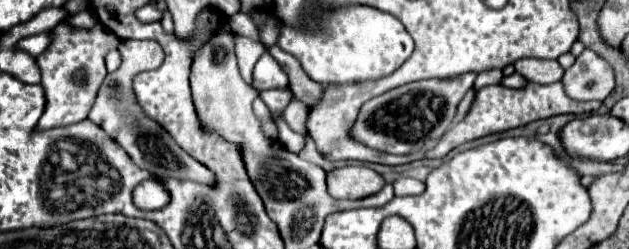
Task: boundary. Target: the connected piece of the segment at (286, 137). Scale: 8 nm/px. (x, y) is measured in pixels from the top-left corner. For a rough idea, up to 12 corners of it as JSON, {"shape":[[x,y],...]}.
{"shape":[[277,118],[279,140],[283,146],[299,154],[305,146],[305,136],[293,132]]}

